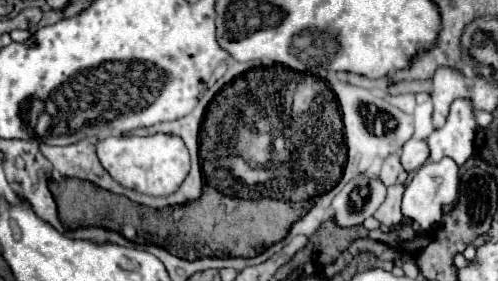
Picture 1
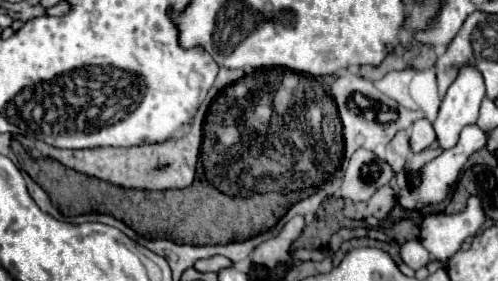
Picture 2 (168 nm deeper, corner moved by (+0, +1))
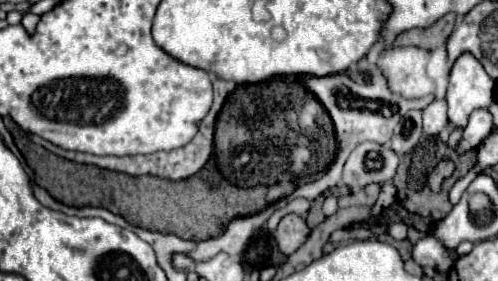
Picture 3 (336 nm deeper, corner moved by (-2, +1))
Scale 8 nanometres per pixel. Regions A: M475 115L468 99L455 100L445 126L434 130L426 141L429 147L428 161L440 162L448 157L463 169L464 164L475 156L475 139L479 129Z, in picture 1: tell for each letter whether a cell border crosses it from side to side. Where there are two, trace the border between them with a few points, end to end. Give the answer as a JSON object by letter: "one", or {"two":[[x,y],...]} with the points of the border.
{"A":"one"}

